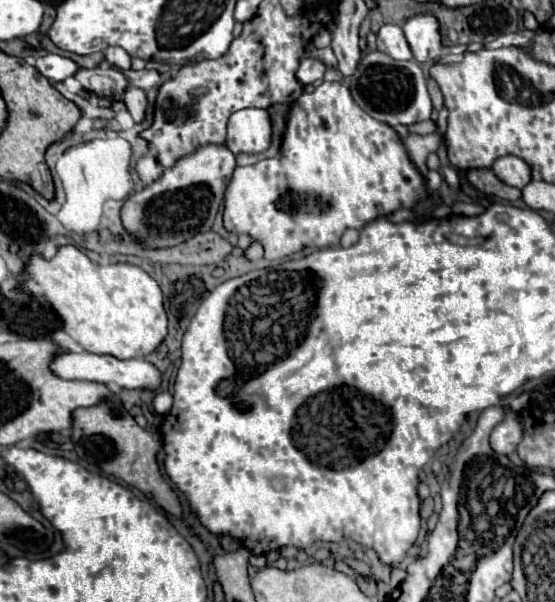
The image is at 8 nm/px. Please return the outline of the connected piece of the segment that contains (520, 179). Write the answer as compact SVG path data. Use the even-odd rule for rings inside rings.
M505 155L505 157L495 159L495 163L491 165L491 171L495 173L499 181L517 189L523 189L531 181L529 165L515 155Z

